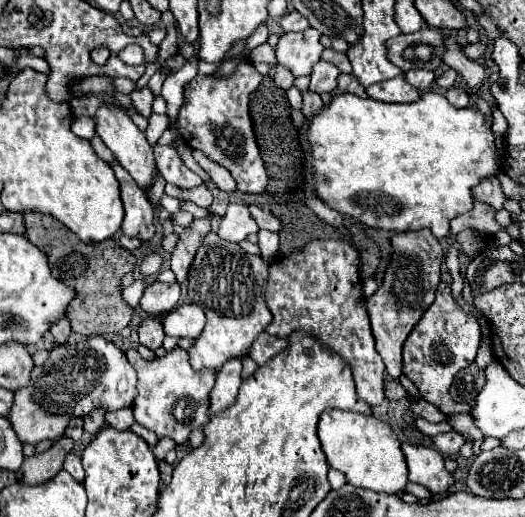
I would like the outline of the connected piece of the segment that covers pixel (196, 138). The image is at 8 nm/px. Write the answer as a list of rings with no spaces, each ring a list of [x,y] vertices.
[[[241,61],[233,75],[197,75],[185,85],[183,105],[179,109],[179,133],[191,149],[203,151],[211,161],[225,167],[237,181],[241,193],[263,193],[267,173],[255,143],[255,133],[249,117],[249,95],[259,87],[263,75],[257,73],[251,61]]]

